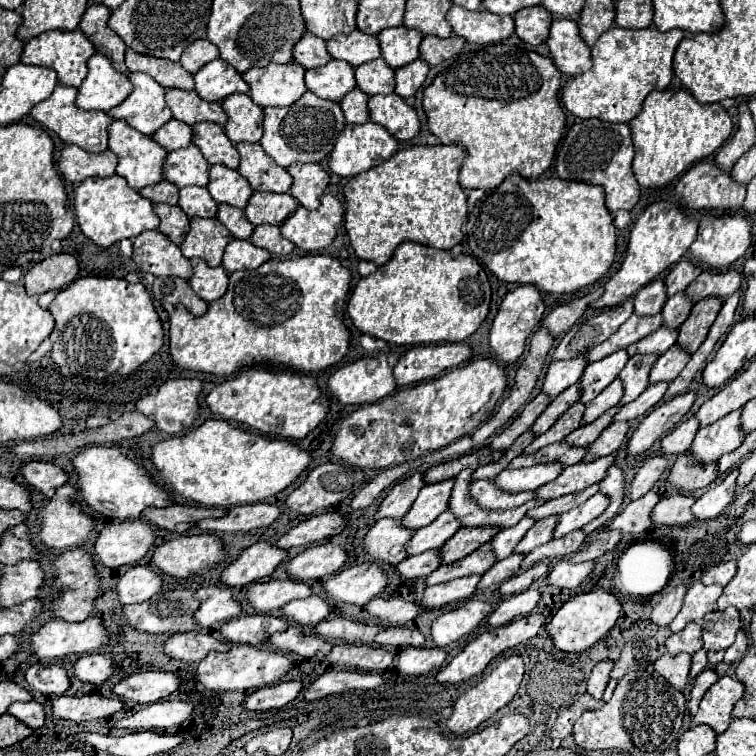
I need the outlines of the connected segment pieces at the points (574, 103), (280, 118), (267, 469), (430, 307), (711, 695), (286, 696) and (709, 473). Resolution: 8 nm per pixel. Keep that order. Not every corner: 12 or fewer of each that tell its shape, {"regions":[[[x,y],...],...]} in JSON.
{"regions":[[[611,26],[561,88],[577,118],[633,120],[681,30]],[[309,90],[263,108],[259,144],[283,168],[323,162],[345,124]],[[227,420],[159,442],[173,494],[209,508],[263,502],[311,454]],[[403,242],[347,312],[397,346],[463,342],[487,318],[473,256]],[[721,676],[703,696],[693,724],[717,734],[731,724],[743,696],[737,678]],[[289,680],[259,688],[245,698],[247,710],[283,708],[301,692]],[[689,452],[673,464],[667,482],[681,492],[707,488],[717,462],[703,464]]]}

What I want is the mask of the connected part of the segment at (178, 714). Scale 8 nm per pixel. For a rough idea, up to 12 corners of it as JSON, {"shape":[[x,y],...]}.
{"shape":[[161,700],[117,722],[117,728],[167,730],[195,710],[189,700]]}

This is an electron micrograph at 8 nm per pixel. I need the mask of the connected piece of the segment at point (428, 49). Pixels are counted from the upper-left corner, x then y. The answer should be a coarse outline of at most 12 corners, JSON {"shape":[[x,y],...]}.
{"shape":[[423,36],[419,52],[429,66],[461,52],[459,36]]}

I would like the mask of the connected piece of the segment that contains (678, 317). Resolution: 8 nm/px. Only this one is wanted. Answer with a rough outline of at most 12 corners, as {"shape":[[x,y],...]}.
{"shape":[[685,292],[671,296],[661,312],[663,324],[679,328],[693,302]]}

